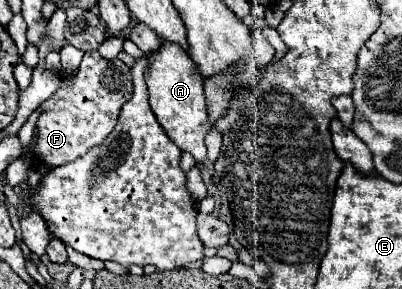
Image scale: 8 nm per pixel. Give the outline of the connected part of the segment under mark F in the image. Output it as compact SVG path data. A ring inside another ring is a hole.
M90 50L84 54L78 76L70 80L62 80L62 88L42 102L42 114L36 124L36 144L34 144L34 154L38 160L46 162L48 166L62 166L68 162L74 162L76 158L84 156L92 146L98 146L104 142L104 138L114 130L118 122L118 114L124 102L132 98L132 72L122 60L104 60L96 50Z

